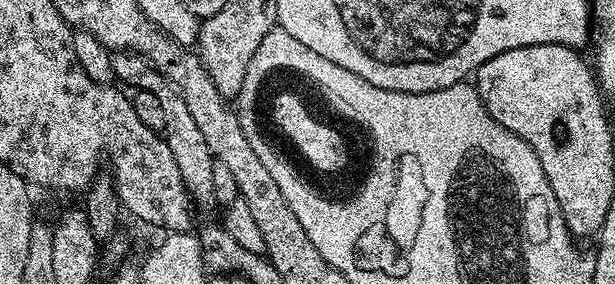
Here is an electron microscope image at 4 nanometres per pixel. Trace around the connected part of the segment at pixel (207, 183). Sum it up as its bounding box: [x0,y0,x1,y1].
[114,53,217,208]

